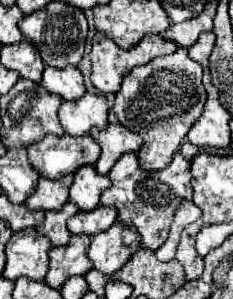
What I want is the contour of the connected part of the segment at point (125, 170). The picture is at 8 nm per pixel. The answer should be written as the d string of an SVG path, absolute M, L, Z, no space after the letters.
M126 153L110 169L108 177L110 177L112 185L102 193L100 203L106 207L116 207L118 221L126 227L132 225L138 231L142 249L156 251L168 239L168 231L170 231L176 209L182 205L182 201L192 199L190 161L184 159L180 153L176 153L172 163L166 169L148 173L148 171L140 169L134 153Z

